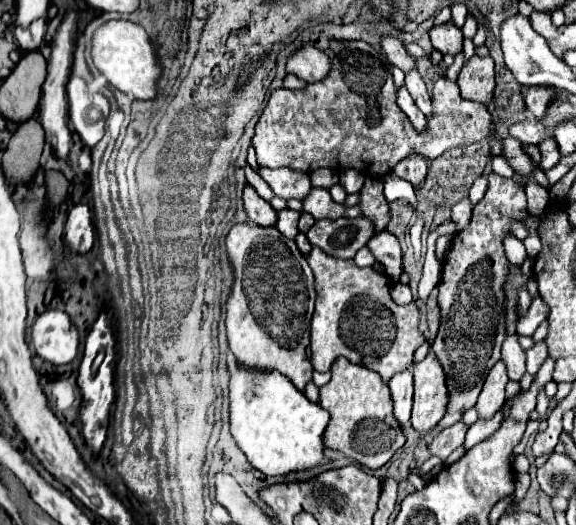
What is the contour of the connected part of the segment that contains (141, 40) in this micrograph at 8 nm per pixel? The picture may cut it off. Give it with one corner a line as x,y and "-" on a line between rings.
109,21
103,27
99,27
95,31
93,37
93,49
91,49
91,57
95,67
107,77
107,81
131,95
133,99
155,99
157,97
157,83
159,77
163,73
163,67
157,61
157,53
155,47
149,41
147,31
141,25
135,25
131,21

